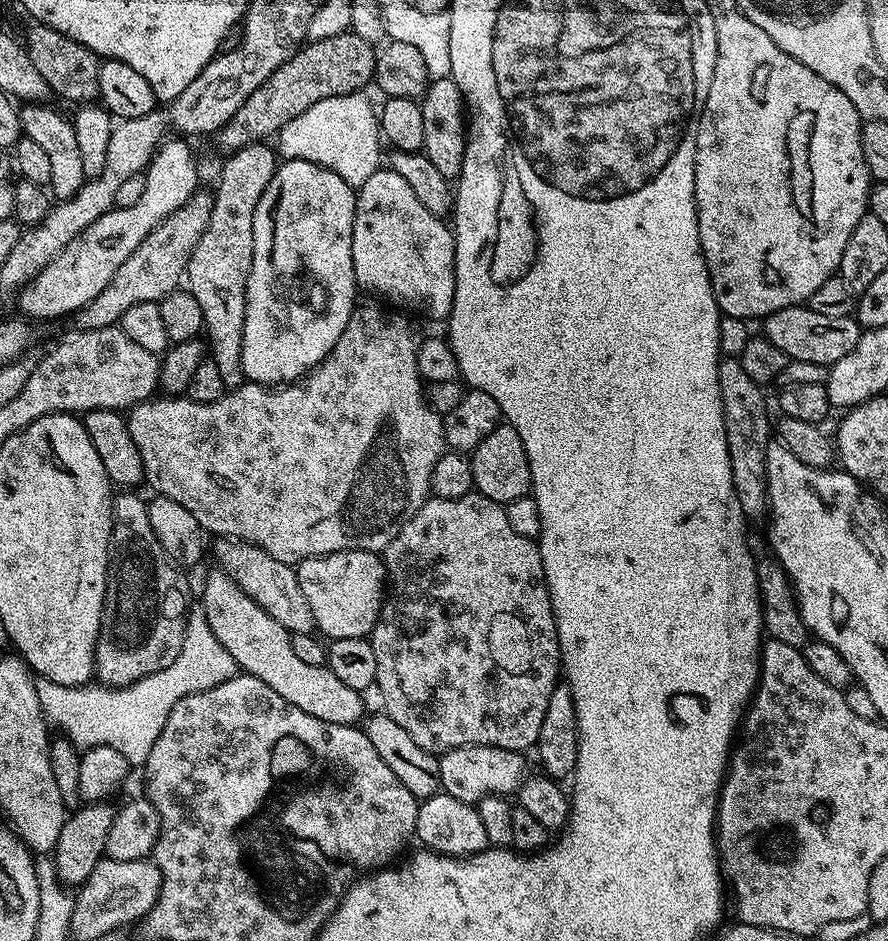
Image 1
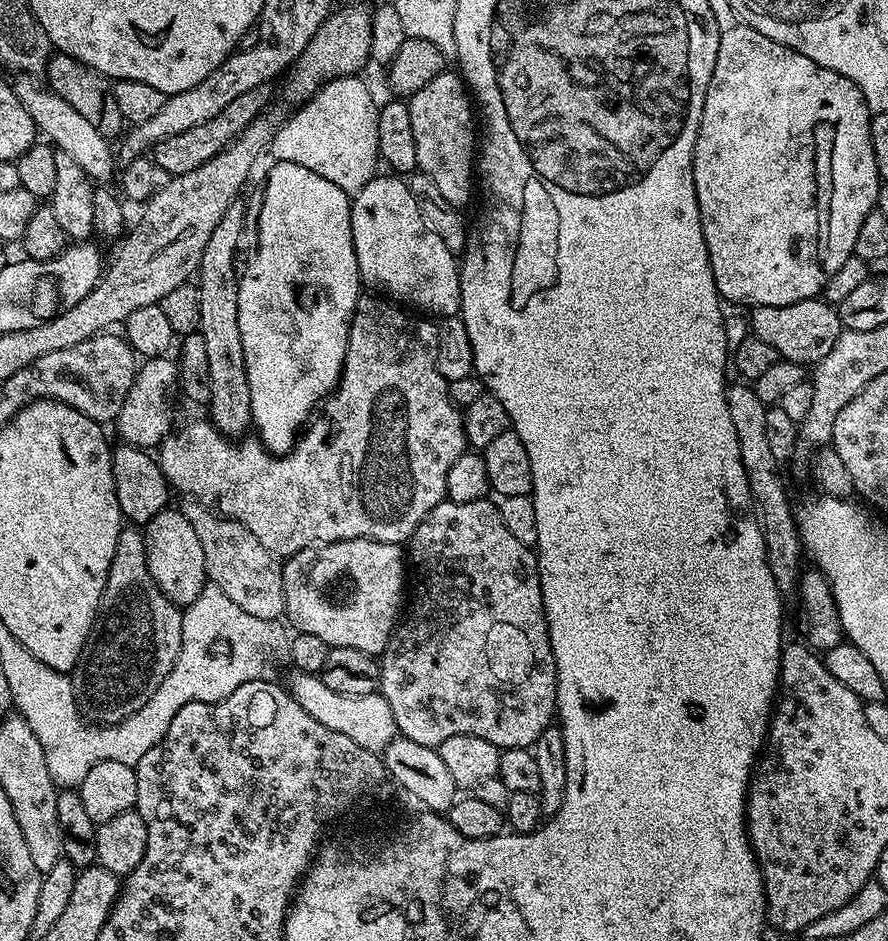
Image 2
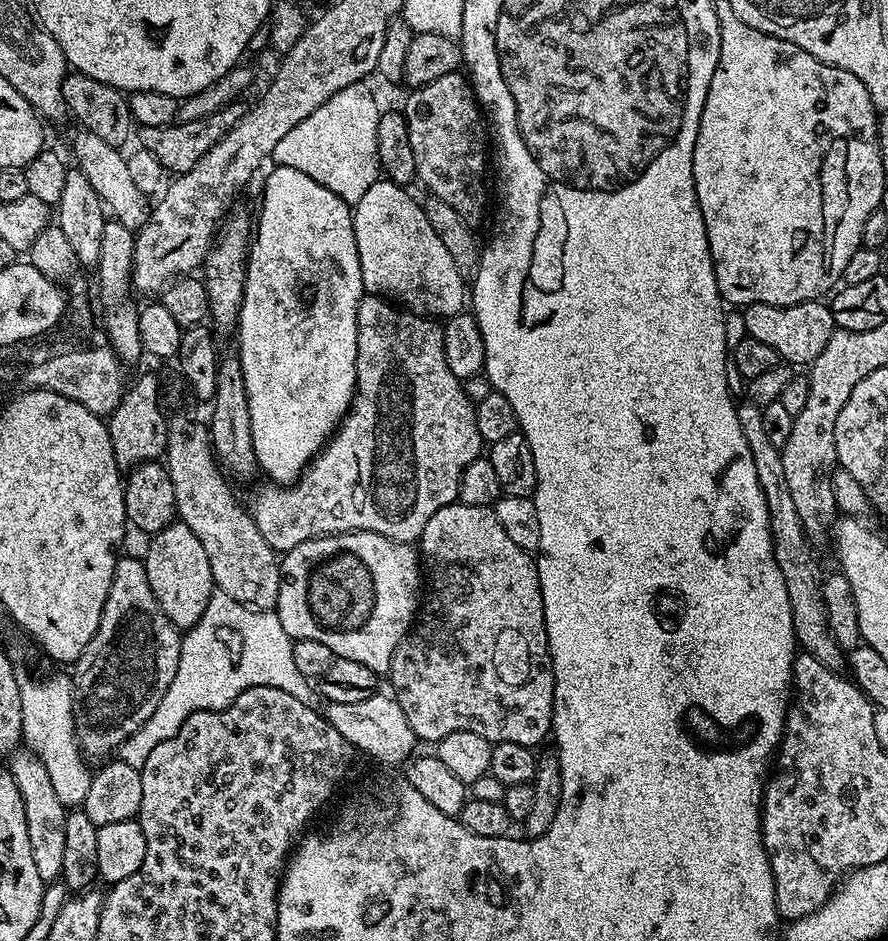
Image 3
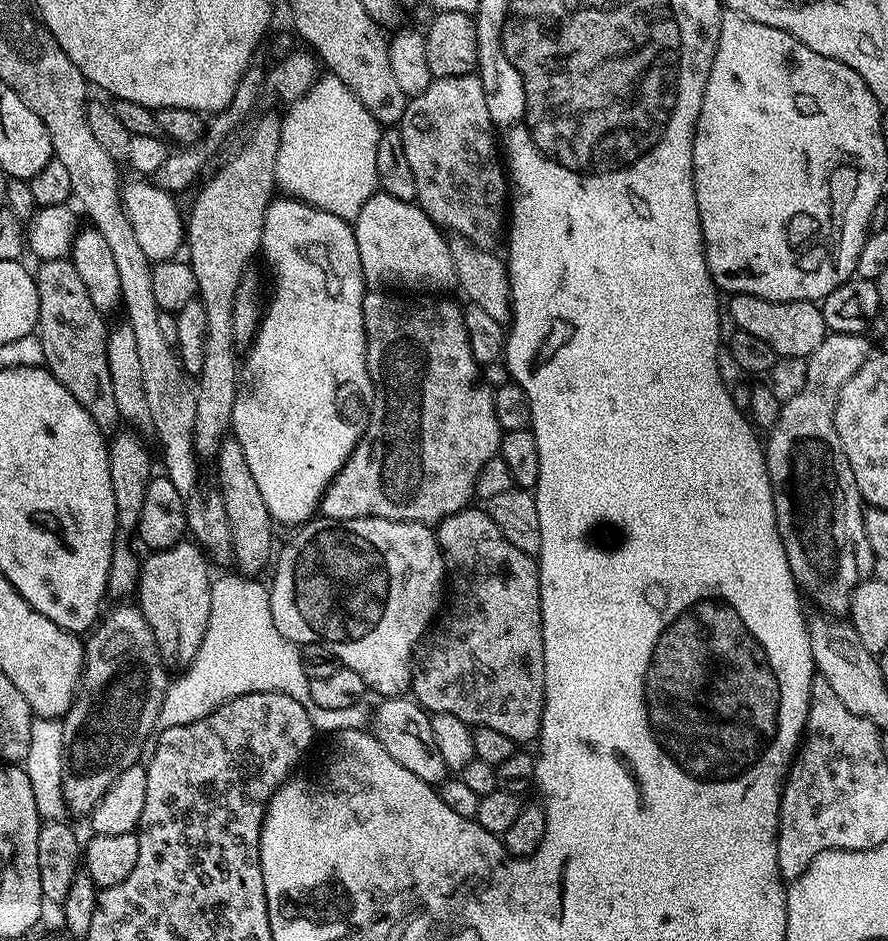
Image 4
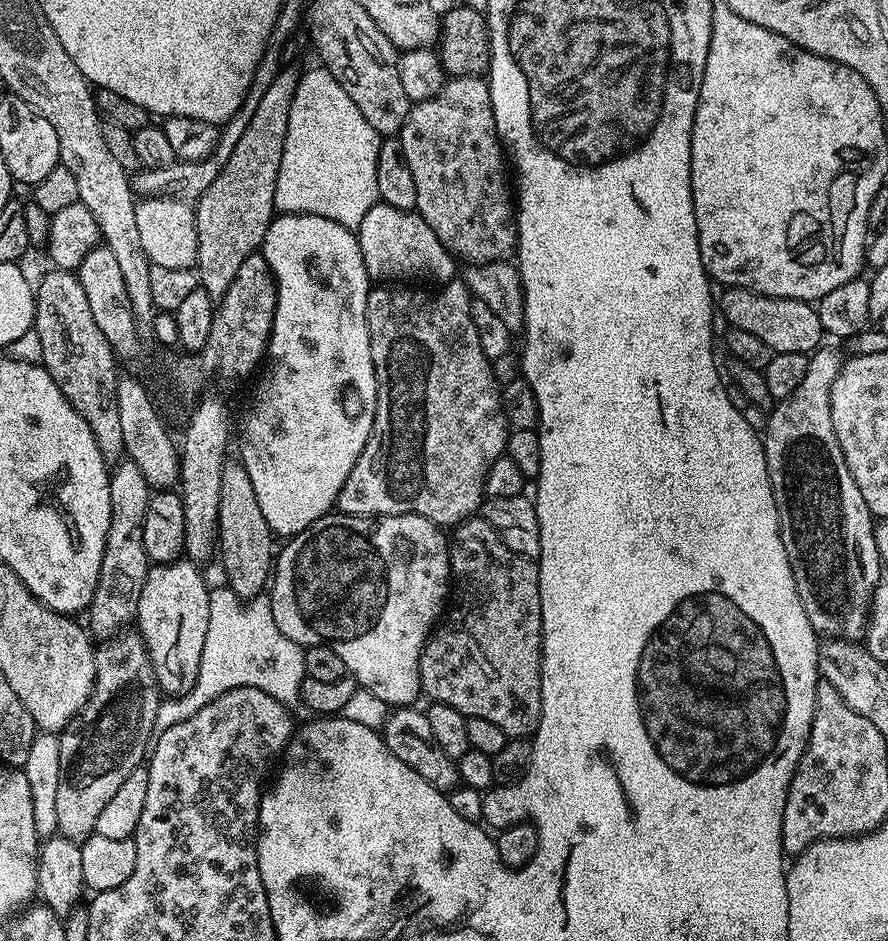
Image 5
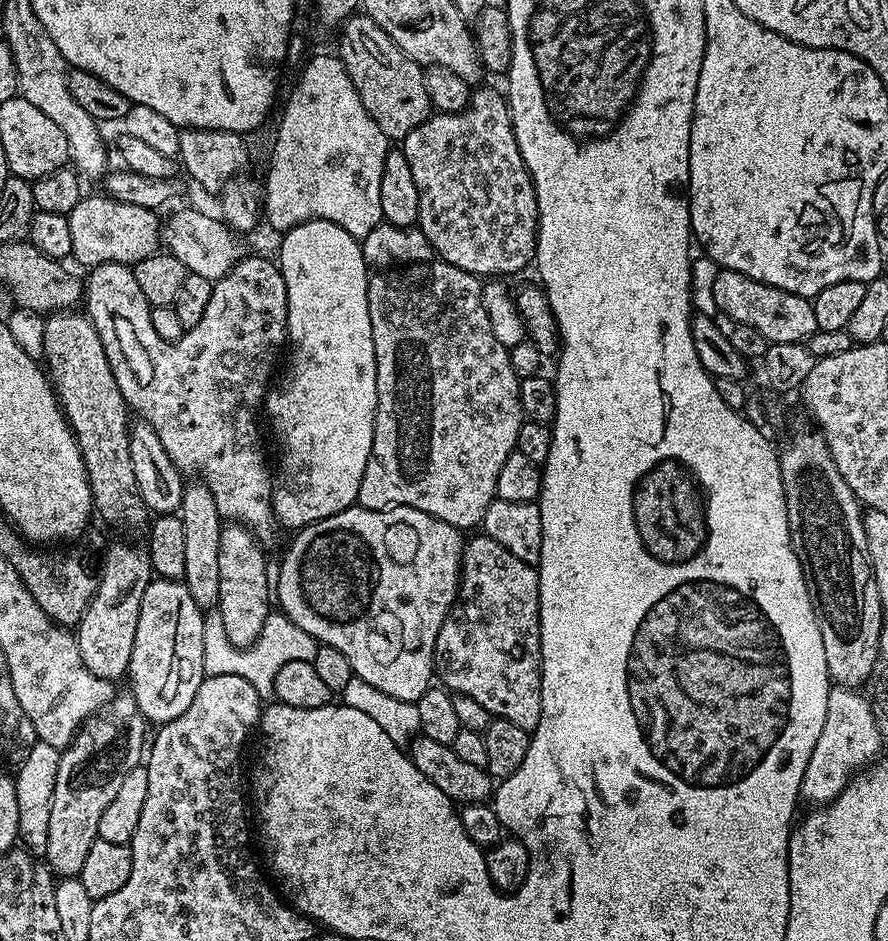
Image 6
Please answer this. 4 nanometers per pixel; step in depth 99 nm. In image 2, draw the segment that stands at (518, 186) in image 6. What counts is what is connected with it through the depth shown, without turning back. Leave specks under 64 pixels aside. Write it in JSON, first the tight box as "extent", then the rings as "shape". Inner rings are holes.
{"extent":[407,71,476,210],"shape":[[[455,71],[436,75],[407,101],[410,126],[414,129],[414,150],[418,150],[417,169],[438,185],[442,198],[457,210],[472,196],[472,163],[476,160],[476,128],[472,125],[474,100],[463,79]]]}

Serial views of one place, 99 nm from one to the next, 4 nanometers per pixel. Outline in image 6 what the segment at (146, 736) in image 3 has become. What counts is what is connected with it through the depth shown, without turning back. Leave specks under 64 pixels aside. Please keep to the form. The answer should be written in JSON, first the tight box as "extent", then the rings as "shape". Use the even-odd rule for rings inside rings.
{"extent":[202,610,318,698],"shape":[[[212,610],[204,618],[204,641],[202,642],[202,658],[204,659],[204,671],[207,675],[238,674],[238,678],[246,678],[254,690],[262,698],[271,697],[274,693],[274,678],[278,678],[278,670],[286,666],[286,662],[298,662],[299,660],[312,660],[318,642],[302,626],[294,626],[290,618],[279,610],[269,611],[266,622],[262,626],[262,634],[248,648],[239,648],[226,638],[226,629],[222,627],[222,614],[218,610]]]}

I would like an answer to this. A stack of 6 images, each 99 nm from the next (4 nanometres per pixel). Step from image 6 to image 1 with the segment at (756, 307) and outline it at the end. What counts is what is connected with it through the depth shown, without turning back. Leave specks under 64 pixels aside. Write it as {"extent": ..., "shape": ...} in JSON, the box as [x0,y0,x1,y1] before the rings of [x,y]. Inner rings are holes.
{"extent":[762,306,862,366],"shape":[[[811,306],[783,308],[763,317],[762,334],[778,350],[788,355],[789,361],[801,360],[831,366],[838,362],[858,342],[862,328],[851,315],[835,316],[834,314],[818,314]]]}

